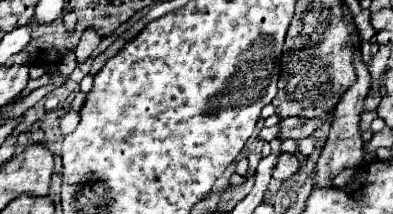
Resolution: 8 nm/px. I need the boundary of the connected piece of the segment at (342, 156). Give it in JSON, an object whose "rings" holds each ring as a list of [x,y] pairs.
{"rings":[[[356,43],[356,59],[354,59],[354,67],[356,67],[356,83],[344,93],[342,101],[338,103],[338,107],[334,109],[334,115],[332,115],[332,127],[330,127],[330,137],[320,153],[320,159],[316,163],[316,187],[332,187],[332,179],[334,179],[334,173],[340,173],[342,169],[346,167],[360,167],[362,161],[364,161],[364,153],[362,153],[362,137],[360,137],[360,111],[362,111],[362,105],[364,105],[364,99],[368,95],[368,89],[372,85],[372,77],[362,61],[362,55],[360,55],[360,49],[358,49],[358,43]]]}

